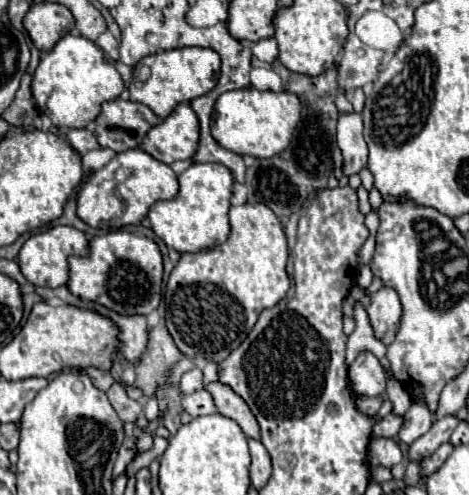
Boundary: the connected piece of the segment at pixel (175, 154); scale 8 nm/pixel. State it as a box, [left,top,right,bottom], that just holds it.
[143,104,199,164]

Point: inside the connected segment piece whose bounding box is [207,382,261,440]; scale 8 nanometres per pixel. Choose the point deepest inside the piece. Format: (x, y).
(232, 406)

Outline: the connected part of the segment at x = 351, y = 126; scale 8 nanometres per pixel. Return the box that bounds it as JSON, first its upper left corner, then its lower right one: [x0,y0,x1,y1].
[337,114,367,174]

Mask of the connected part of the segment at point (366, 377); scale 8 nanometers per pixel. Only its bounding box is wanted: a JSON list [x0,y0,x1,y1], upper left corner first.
[349,352,385,398]

